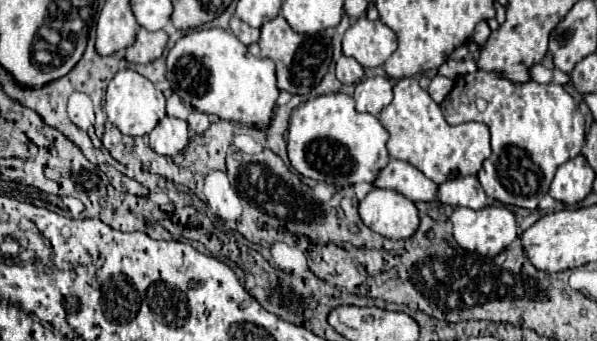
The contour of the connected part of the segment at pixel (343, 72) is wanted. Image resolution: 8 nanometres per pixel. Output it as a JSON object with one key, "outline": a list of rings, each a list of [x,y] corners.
{"outline":[[[342,55],[342,57],[336,61],[336,77],[338,77],[340,83],[352,85],[352,83],[360,81],[362,75],[364,75],[364,69],[362,69],[362,65],[360,65],[356,59]]]}

